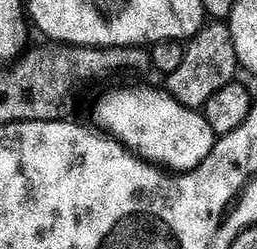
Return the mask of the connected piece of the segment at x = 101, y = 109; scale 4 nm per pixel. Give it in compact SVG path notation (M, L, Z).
M164 88L113 93L109 97L109 105L105 101L97 105L100 132L120 141L141 160L166 171L178 174L197 169L208 161L219 140L211 131L211 123L207 123L204 112L183 107Z

